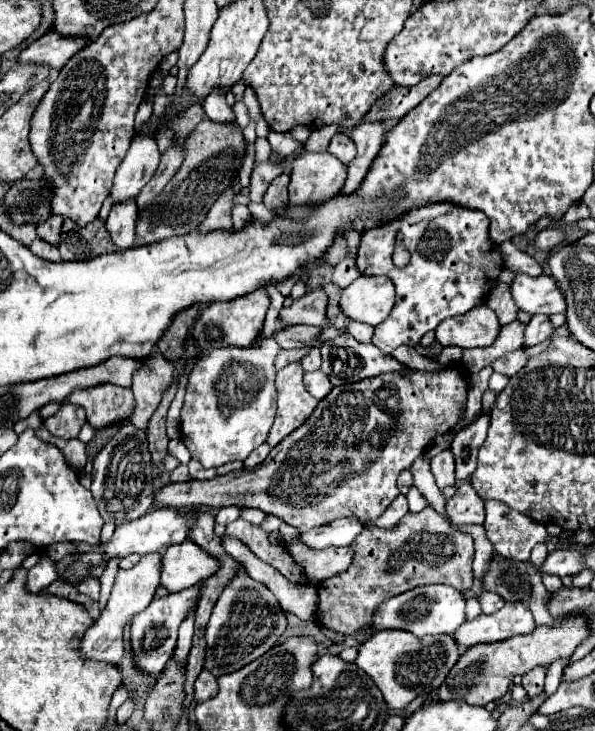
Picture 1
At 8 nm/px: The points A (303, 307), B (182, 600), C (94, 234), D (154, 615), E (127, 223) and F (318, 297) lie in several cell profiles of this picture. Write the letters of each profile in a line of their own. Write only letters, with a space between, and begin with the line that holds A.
A F
B D
C
E

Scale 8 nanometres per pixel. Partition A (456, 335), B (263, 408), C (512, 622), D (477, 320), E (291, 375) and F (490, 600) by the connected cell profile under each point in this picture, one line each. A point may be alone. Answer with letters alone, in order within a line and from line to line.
A D
B
C
E
F

